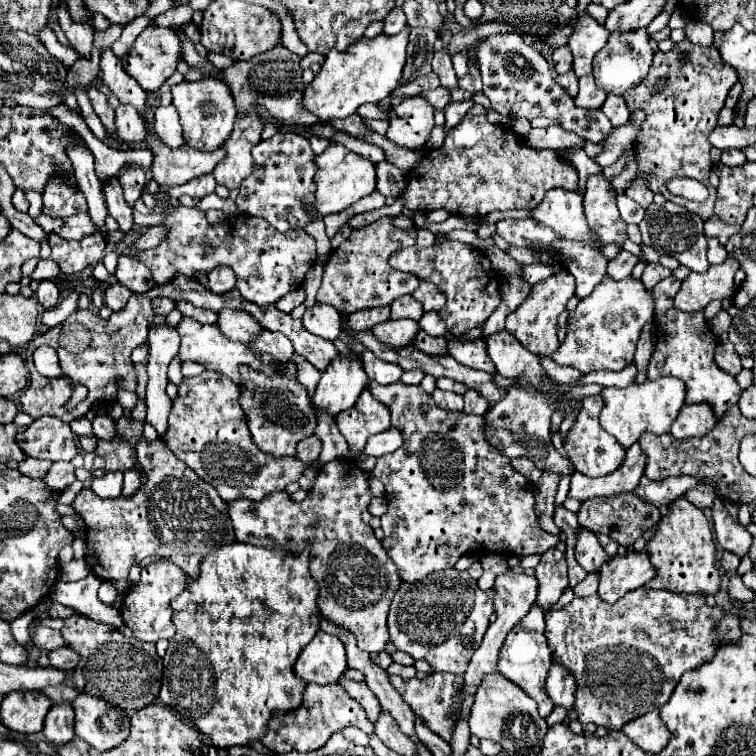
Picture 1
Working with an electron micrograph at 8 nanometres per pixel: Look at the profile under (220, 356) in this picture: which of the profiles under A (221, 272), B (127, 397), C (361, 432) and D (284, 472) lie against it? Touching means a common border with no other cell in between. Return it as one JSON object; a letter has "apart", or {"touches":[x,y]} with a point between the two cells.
{"A":"apart","B":"apart","C":"apart","D":{"touches":[223,374]}}

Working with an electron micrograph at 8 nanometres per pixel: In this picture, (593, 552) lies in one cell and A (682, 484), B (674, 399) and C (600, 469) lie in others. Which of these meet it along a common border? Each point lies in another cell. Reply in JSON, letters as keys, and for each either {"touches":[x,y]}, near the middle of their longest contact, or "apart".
{"A":"apart","B":"apart","C":"apart"}

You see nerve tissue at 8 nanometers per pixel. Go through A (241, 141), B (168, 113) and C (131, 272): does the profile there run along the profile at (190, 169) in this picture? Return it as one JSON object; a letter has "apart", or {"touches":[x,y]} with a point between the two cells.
{"A":{"touches":[221,159]},"B":{"touches":[165,143]},"C":"apart"}

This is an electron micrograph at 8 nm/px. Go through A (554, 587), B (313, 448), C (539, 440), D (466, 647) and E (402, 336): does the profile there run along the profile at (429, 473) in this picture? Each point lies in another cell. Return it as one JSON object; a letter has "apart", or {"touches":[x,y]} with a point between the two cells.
{"A":{"touches":[550,549]},"B":"apart","C":{"touches":[489,442]},"D":{"touches":[428,575]},"E":"apart"}

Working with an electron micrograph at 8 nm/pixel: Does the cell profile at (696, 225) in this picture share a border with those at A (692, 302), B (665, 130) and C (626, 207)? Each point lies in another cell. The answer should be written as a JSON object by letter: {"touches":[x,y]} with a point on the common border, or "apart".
{"A":{"touches":[701,272]},"B":{"touches":[689,210]},"C":{"touches":[642,217]}}

